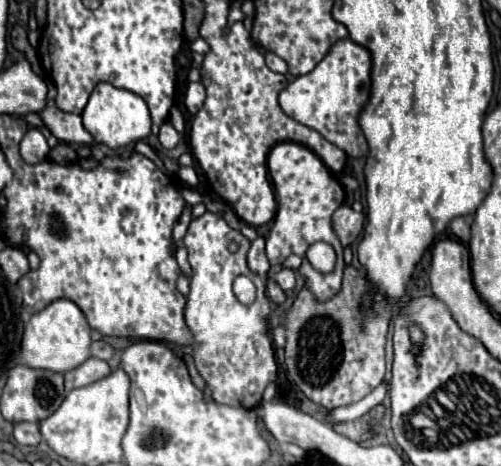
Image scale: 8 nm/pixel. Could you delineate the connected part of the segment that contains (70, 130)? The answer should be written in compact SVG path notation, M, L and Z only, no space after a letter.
M51 85L49 89L49 105L39 113L43 123L49 127L49 131L67 143L83 143L83 145L91 145L93 137L91 133L83 127L83 121L79 115L75 113L65 113L61 109L57 109L55 101L55 87Z

